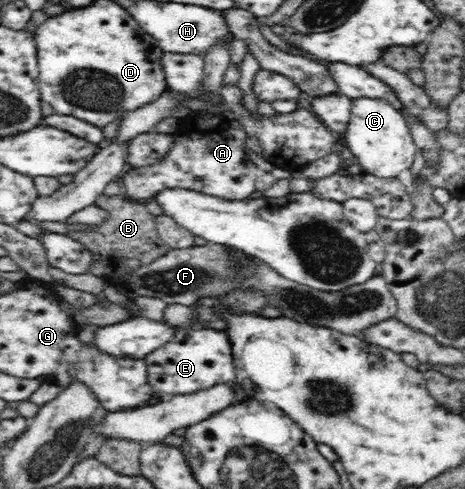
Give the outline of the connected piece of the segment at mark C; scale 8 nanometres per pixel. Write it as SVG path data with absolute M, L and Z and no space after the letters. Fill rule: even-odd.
M373 97L353 100L347 133L340 143L353 152L365 172L383 179L397 178L403 170L411 169L418 149L400 109Z

